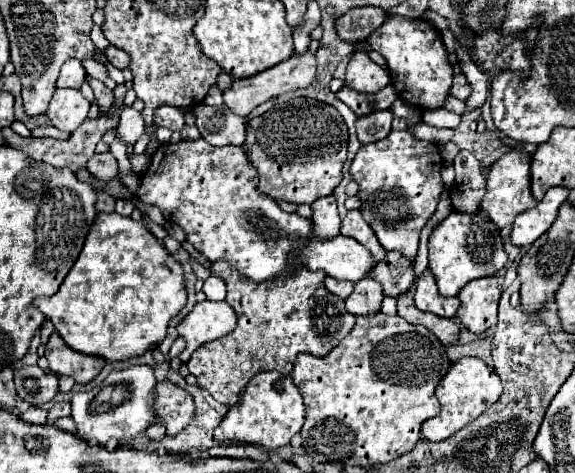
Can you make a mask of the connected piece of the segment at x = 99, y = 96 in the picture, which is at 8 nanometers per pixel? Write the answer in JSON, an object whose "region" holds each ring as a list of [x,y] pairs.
{"region":[[[86,77],[86,81],[92,85],[92,89],[94,89],[94,95],[96,95],[96,99],[94,99],[94,103],[100,107],[100,113],[104,115],[104,113],[108,113],[110,109],[112,109],[112,105],[114,105],[114,93],[112,93],[112,89],[108,89],[102,81],[96,81],[96,79],[92,79],[92,77]]]}

